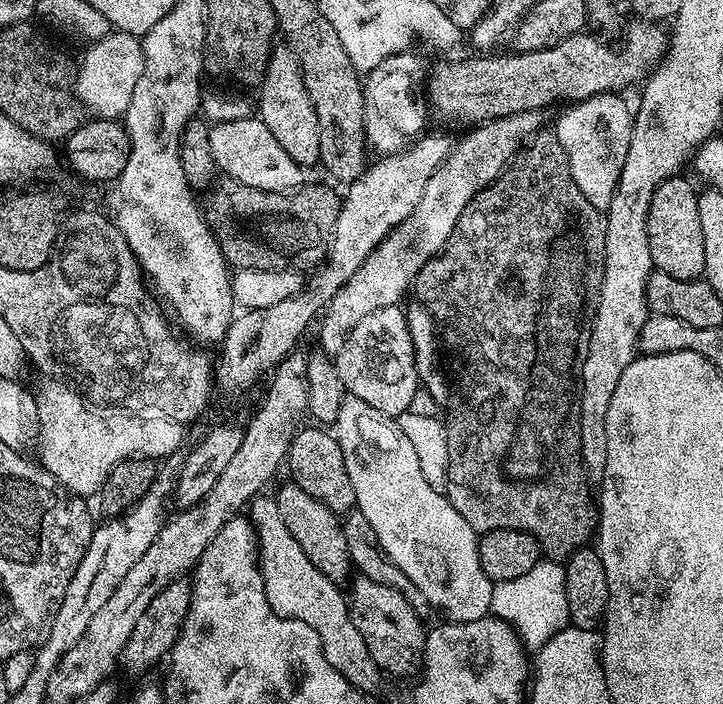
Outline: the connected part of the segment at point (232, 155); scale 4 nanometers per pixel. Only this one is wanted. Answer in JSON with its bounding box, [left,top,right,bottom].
[210,122,302,192]

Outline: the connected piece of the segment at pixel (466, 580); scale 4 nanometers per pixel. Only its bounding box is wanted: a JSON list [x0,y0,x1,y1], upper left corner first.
[334,395,493,624]

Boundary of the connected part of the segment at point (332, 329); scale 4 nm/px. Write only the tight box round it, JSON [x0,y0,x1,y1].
[320,111,541,355]

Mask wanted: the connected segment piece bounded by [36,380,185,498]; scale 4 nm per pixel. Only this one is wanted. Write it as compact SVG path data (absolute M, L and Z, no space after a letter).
M52 380L41 392L38 392L36 412L40 415L40 435L38 449L40 467L48 471L63 488L74 496L81 498L95 497L106 482L110 470L127 460L154 460L163 461L169 456L177 455L184 444L185 425L165 412L149 411L149 416L127 416L124 410L108 410L103 416L100 412L88 408L88 404L72 388Z

